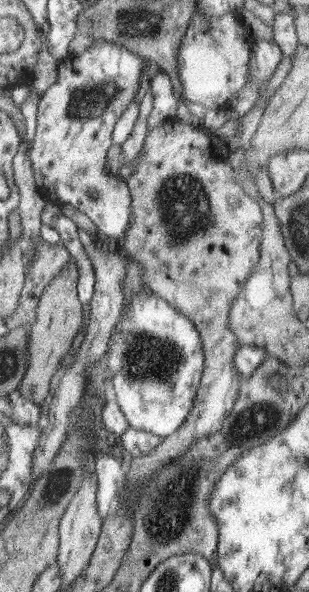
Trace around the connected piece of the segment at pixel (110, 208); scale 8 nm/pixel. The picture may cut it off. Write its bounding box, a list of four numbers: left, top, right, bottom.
[29,41,145,246]

